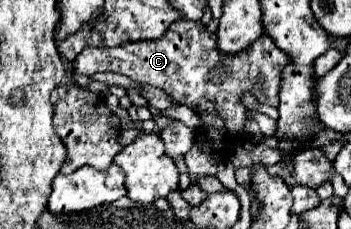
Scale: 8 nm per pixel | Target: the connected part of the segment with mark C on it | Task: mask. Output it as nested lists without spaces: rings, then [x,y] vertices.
[[[180,19],[180,21],[174,21],[160,39],[134,41],[134,43],[124,43],[120,47],[86,47],[78,55],[78,59],[74,59],[72,65],[74,65],[74,73],[92,75],[96,71],[112,71],[112,73],[120,73],[120,75],[130,77],[138,85],[158,87],[172,101],[188,105],[200,117],[200,135],[194,143],[194,147],[184,155],[186,167],[190,173],[190,186],[188,189],[180,191],[180,195],[186,203],[190,203],[192,207],[198,207],[208,197],[208,193],[198,187],[198,181],[202,177],[216,177],[216,171],[214,171],[216,161],[228,149],[228,145],[244,133],[244,125],[250,119],[248,109],[242,105],[242,95],[246,91],[250,91],[260,103],[268,103],[272,107],[278,107],[278,103],[280,103],[278,89],[280,89],[280,81],[282,81],[282,69],[288,63],[290,63],[290,57],[282,49],[278,49],[268,35],[262,35],[258,41],[254,41],[254,45],[250,45],[250,49],[244,49],[242,53],[230,55],[230,53],[222,53],[218,49],[216,33],[210,33],[200,21]]]

